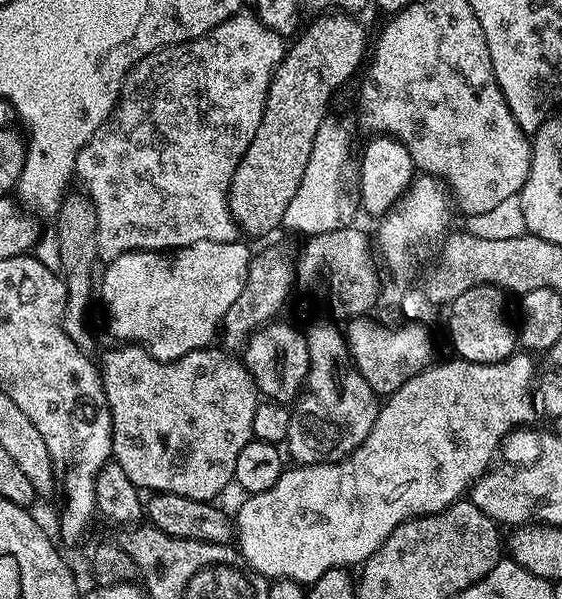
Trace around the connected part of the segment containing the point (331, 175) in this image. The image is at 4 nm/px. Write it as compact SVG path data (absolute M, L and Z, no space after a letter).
M328 116L319 125L315 137L315 152L310 154L311 166L305 170L301 187L293 196L283 217L283 226L303 234L302 236L311 237L333 231L350 219L348 216L351 200L347 190L349 176L346 170L341 168L346 164L347 156L343 152L337 152L339 147L348 142L349 134L333 118Z

